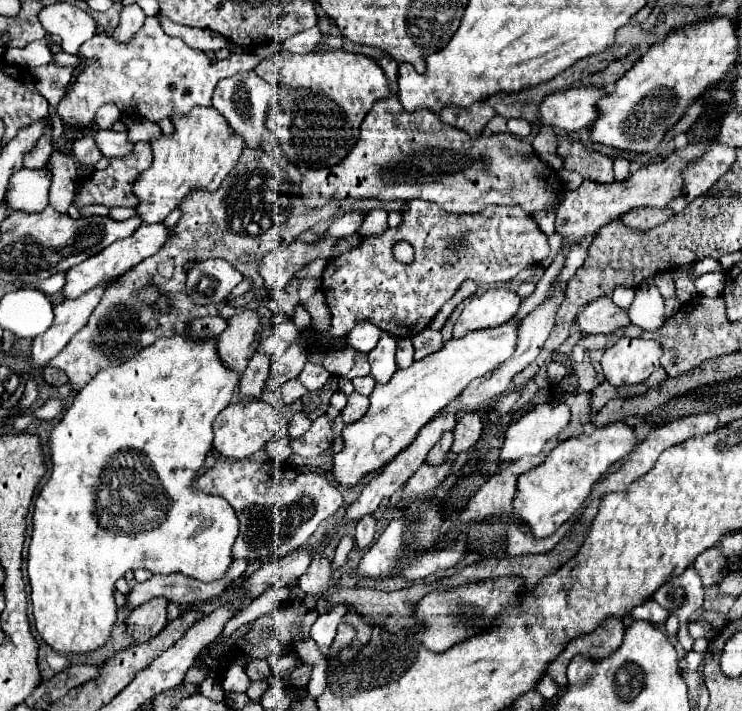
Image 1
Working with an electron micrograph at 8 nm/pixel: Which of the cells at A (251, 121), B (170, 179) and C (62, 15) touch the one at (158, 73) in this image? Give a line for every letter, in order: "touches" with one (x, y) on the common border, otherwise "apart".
A: touches (226, 77)
B: touches (190, 110)
C: touches (80, 46)

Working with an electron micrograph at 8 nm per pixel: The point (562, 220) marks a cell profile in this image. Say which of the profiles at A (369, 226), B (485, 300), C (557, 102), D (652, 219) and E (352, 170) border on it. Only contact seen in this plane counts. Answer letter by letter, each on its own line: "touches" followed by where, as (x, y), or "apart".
A: apart
B: apart
C: apart
D: touches (642, 207)
E: touches (560, 200)

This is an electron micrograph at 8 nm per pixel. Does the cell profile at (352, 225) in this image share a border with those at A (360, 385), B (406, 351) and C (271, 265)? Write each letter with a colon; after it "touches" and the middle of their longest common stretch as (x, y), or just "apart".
A: apart
B: apart
C: touches (331, 237)

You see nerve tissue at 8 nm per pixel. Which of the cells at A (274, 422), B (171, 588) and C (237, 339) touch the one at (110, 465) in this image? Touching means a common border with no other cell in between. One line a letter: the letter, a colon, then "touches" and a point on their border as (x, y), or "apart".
A: touches (212, 426)
B: touches (196, 578)
C: touches (222, 361)

